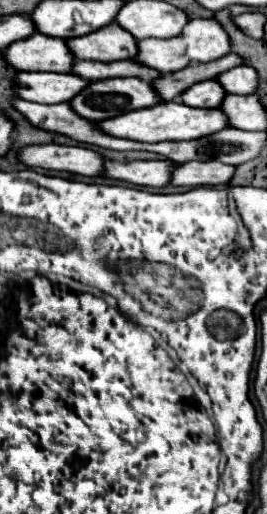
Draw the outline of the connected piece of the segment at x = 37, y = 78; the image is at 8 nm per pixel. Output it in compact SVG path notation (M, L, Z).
M19 72L19 98L39 104L59 104L73 100L89 84L89 80L71 72Z

